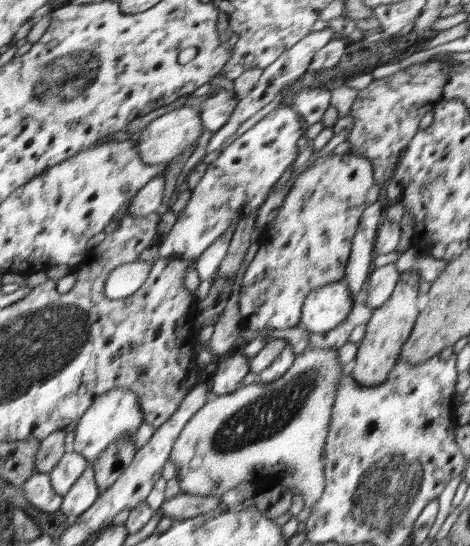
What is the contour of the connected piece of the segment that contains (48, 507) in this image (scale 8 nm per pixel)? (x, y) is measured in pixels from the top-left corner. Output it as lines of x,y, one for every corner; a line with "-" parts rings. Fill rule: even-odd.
35,472
21,485
23,493
29,504
50,515
58,511
62,505
62,495
59,495
50,482
50,475

